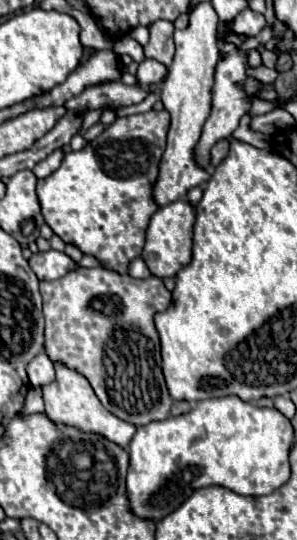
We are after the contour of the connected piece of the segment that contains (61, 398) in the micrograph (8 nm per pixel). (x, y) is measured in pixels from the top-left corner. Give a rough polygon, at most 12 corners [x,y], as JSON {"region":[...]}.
{"region":[[55,364],[43,386],[55,424],[127,448],[135,426],[107,412],[89,382]]}

